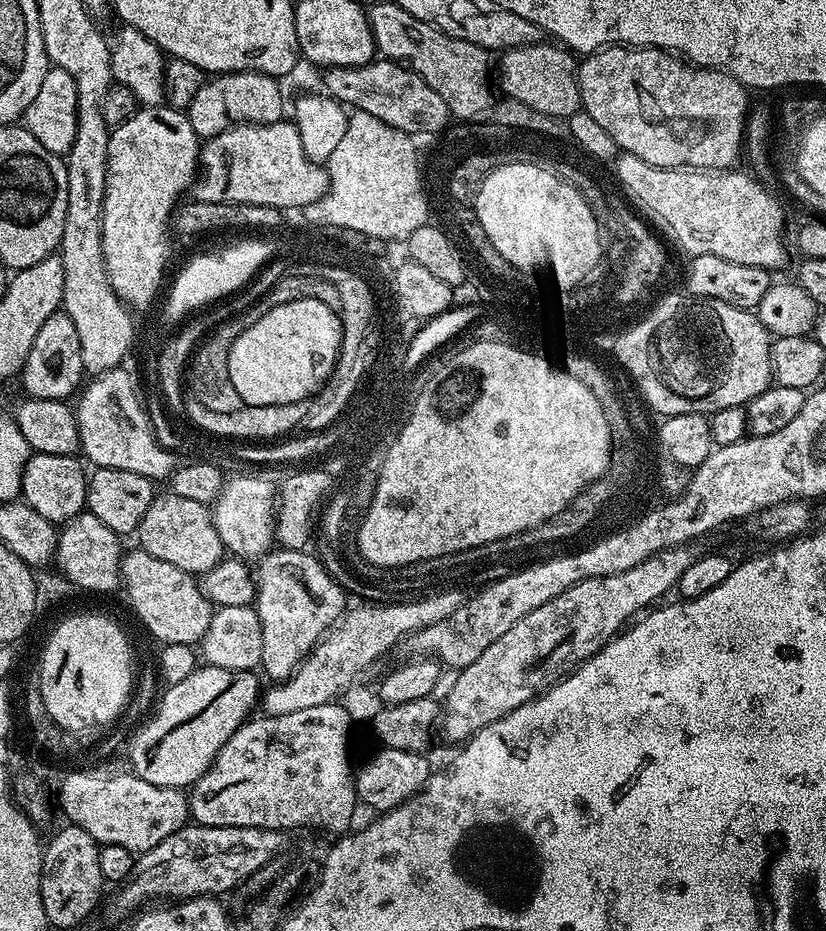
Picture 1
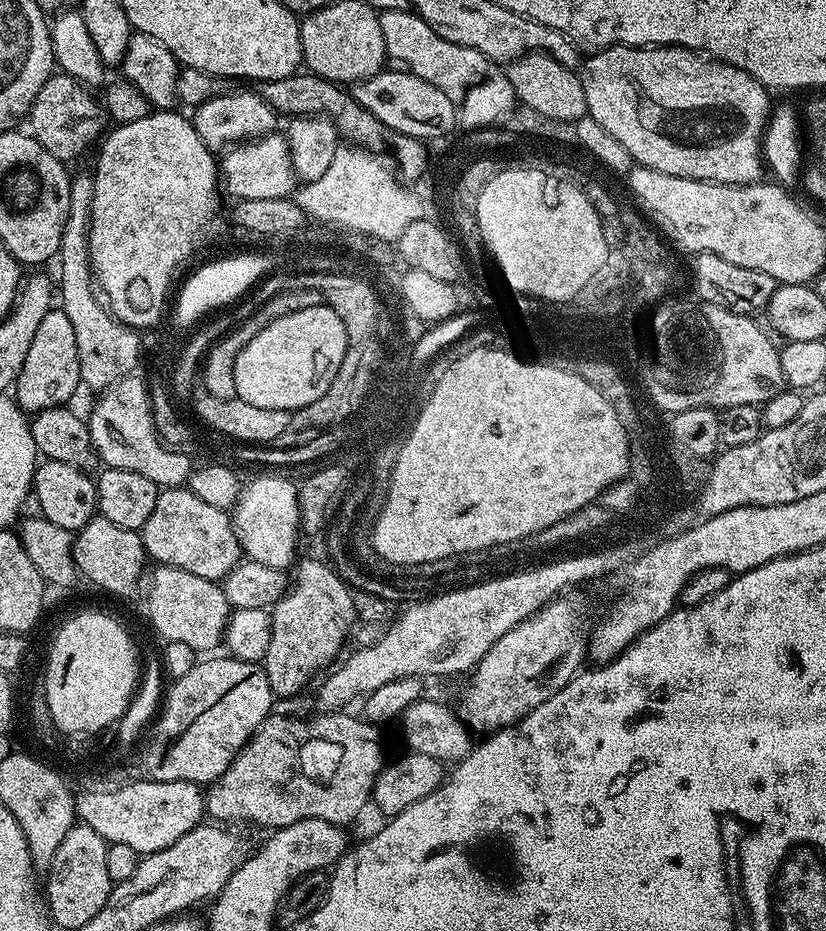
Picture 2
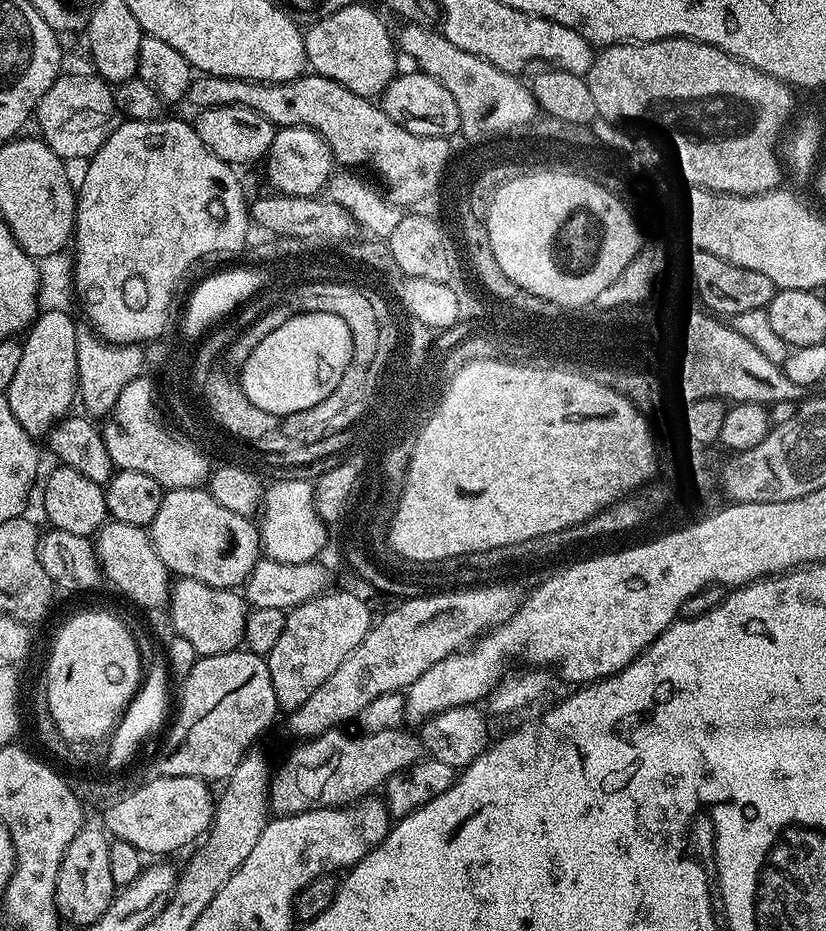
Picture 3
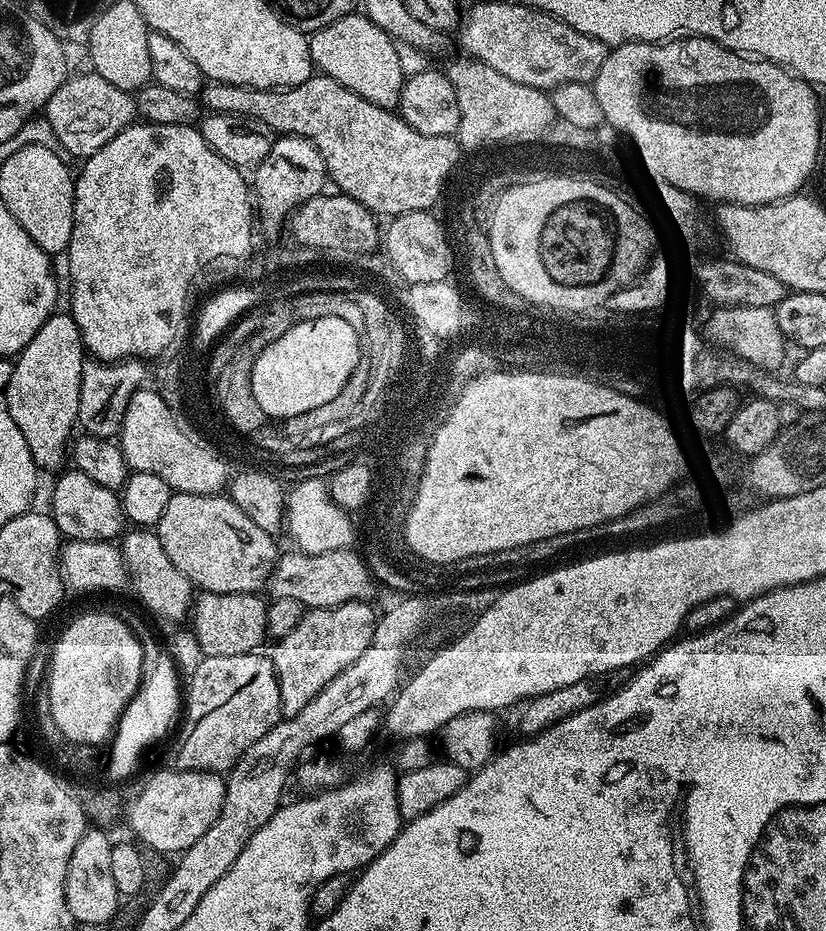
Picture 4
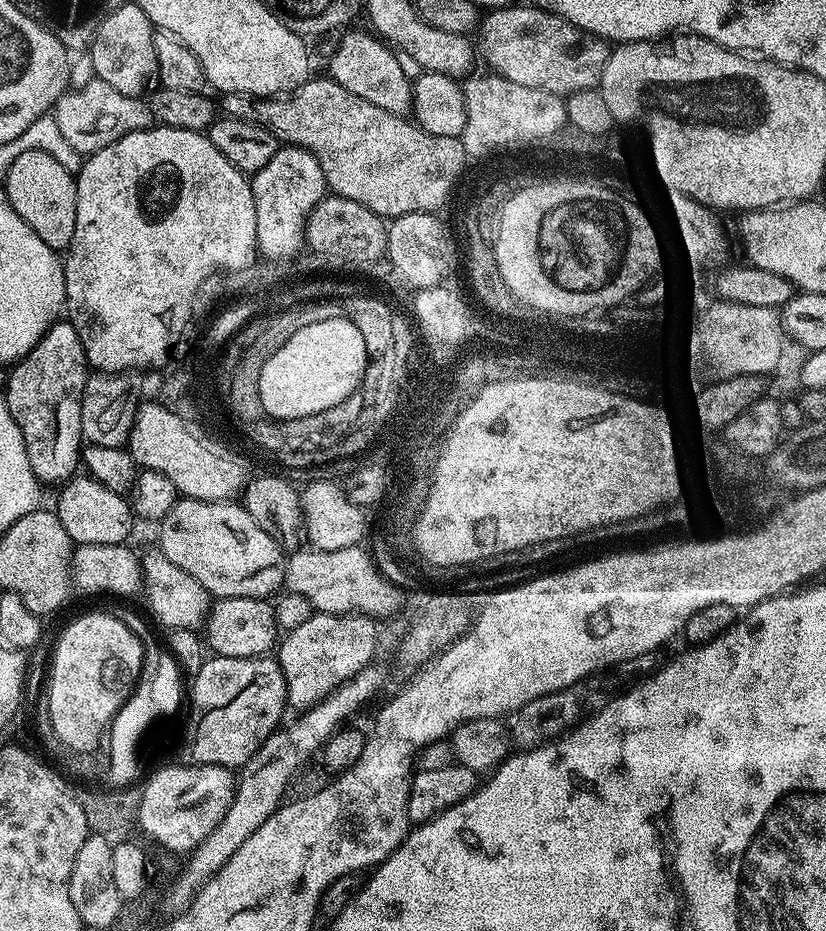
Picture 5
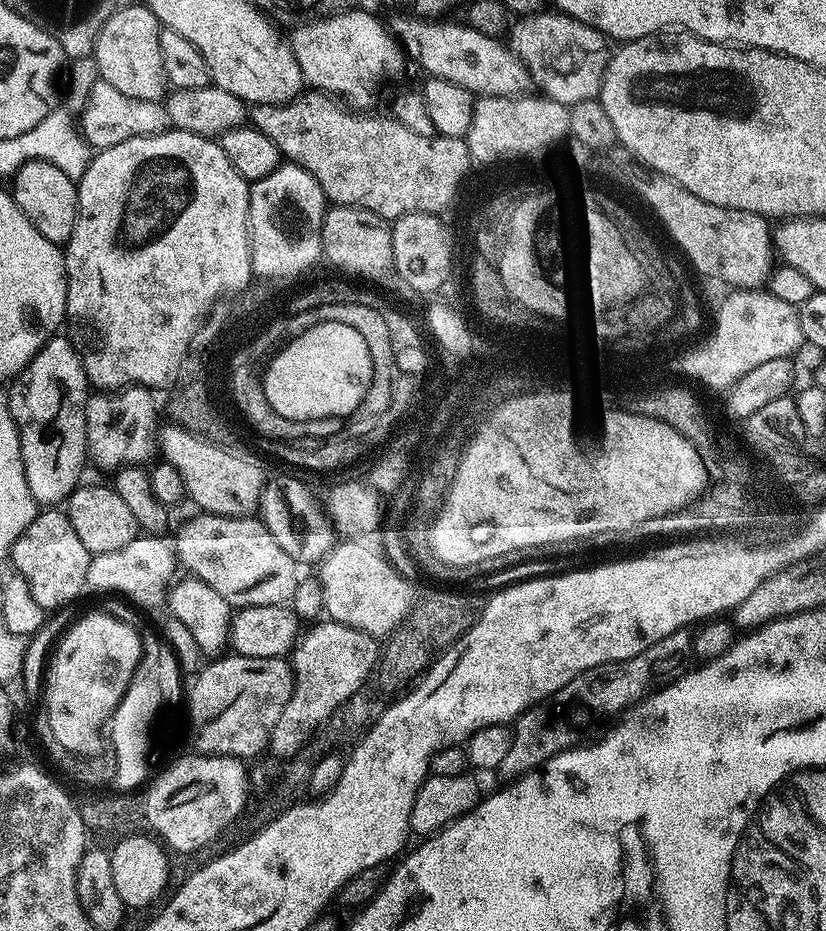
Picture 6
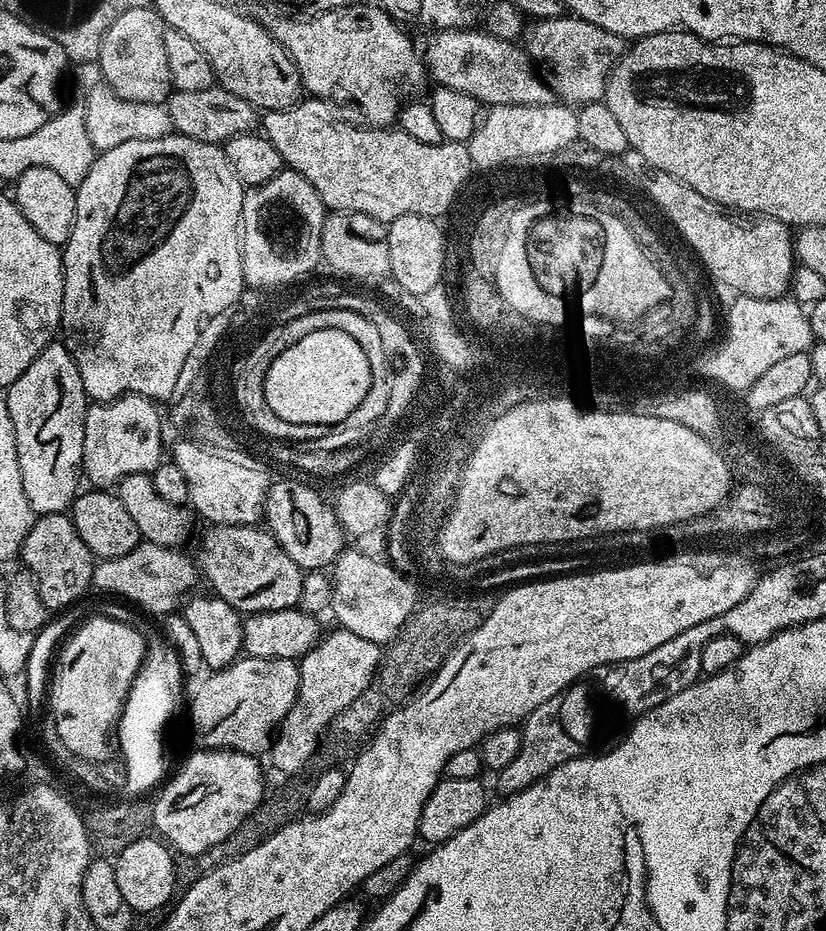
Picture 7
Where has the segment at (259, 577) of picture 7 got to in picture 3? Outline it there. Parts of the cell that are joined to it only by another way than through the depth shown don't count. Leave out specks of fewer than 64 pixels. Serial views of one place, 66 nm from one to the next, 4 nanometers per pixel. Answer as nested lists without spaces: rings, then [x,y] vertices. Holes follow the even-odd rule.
[[[204,486],[167,489],[158,514],[154,514],[150,535],[154,550],[158,550],[158,558],[162,558],[169,573],[215,588],[239,589],[262,559],[257,525],[249,517],[218,506]]]

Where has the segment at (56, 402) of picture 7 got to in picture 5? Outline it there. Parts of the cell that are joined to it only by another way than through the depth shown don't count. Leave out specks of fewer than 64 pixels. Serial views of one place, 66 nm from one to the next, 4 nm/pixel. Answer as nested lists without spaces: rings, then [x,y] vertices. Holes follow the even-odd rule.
[[[67,322],[53,324],[34,350],[16,361],[8,374],[6,399],[18,430],[22,430],[26,458],[30,458],[36,479],[45,485],[63,485],[77,475],[82,464],[82,398],[90,375],[74,326]]]

